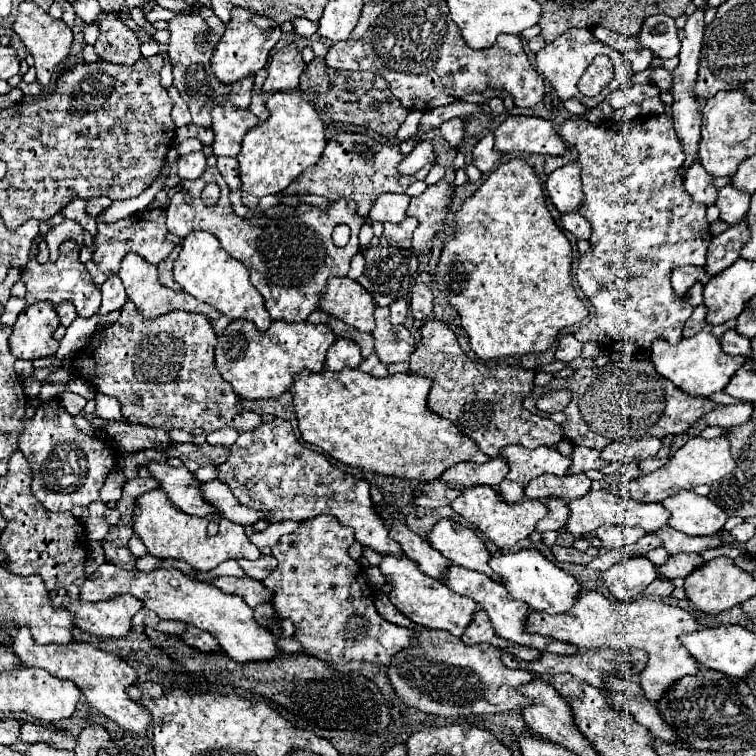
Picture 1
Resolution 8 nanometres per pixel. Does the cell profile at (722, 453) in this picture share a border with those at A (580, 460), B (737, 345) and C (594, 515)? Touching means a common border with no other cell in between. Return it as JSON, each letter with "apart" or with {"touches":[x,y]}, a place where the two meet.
{"A":"apart","B":"apart","C":{"touches":[643,502]}}

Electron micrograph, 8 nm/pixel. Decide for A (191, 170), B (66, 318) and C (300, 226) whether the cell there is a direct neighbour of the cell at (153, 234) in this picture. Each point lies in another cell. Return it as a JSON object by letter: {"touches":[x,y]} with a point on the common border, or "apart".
{"A":"apart","B":"apart","C":{"touches":[165,220]}}

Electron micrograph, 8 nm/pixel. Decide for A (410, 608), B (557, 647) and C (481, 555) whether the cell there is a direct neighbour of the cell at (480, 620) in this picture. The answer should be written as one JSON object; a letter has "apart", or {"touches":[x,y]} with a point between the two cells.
{"A":{"touches":[470,622]},"B":{"touches":[492,624]},"C":"apart"}

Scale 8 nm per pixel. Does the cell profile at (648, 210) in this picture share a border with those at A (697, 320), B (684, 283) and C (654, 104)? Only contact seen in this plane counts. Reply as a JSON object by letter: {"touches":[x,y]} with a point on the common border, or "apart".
{"A":{"touches":[685,321]},"B":{"touches":[670,276]},"C":{"touches":[652,114]}}

